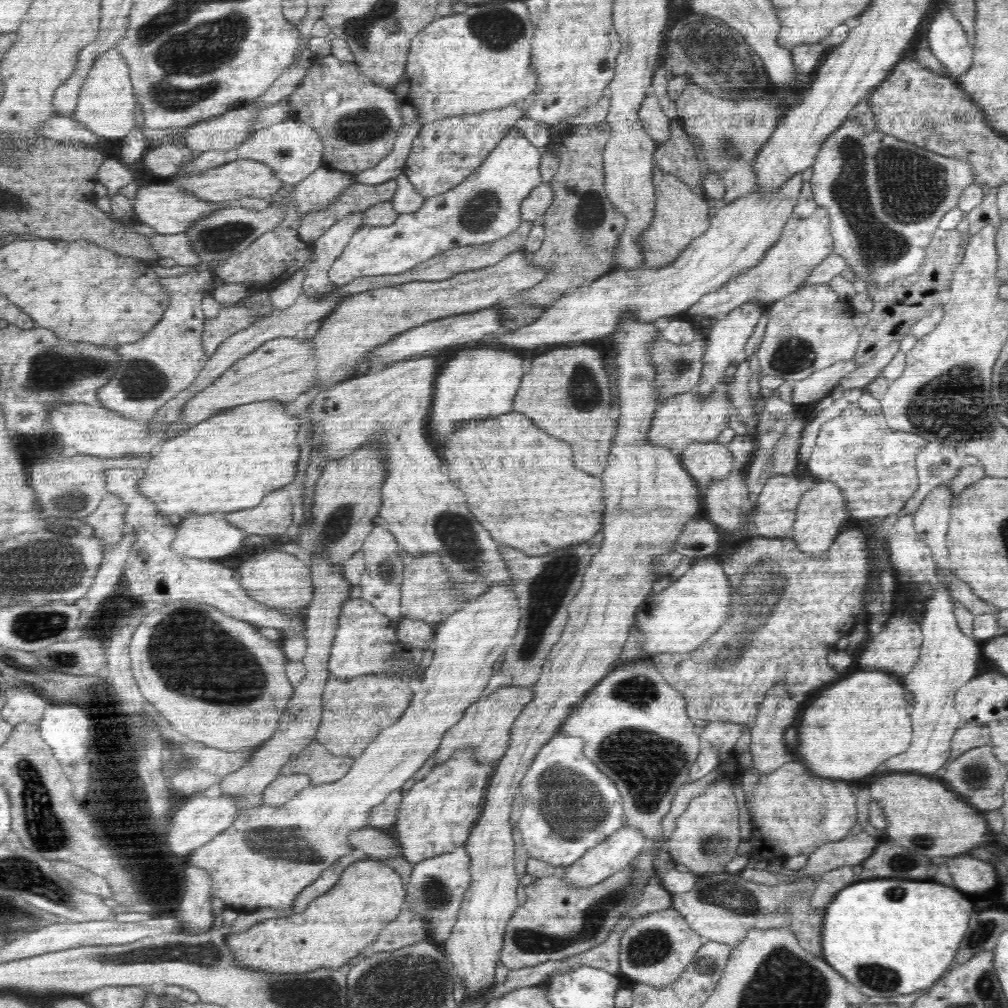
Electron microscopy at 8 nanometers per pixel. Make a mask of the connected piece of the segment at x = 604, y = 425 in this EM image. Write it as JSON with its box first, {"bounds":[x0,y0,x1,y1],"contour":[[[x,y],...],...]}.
{"bounds":[513,348,615,474],"contour":[[[554,348],[529,362],[513,400],[516,412],[534,420],[546,434],[568,442],[576,454],[576,466],[588,474],[598,474],[607,468],[615,432],[615,412],[611,406],[611,387],[606,372],[598,348]]]}

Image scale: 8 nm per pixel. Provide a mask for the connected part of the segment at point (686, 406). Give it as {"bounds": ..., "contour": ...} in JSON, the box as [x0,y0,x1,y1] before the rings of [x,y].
{"bounds":[647,387,735,454],"contour":[[[725,387],[715,389],[706,398],[699,396],[695,390],[676,394],[654,411],[647,441],[654,446],[678,450],[682,454],[684,448],[690,446],[690,442],[716,441],[720,431],[729,427],[732,418],[735,419],[735,408]]]}

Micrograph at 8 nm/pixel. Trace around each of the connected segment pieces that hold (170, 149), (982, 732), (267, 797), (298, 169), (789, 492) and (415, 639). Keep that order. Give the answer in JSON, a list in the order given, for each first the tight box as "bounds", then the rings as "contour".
[{"bounds":[143,144,197,177],"contour":[[[166,144],[150,148],[143,154],[144,166],[160,177],[172,177],[178,174],[182,162],[194,160],[197,153],[192,152],[188,146],[182,148],[175,144]]]},{"bounds":[934,722,991,778],"contour":[[[963,722],[952,736],[951,753],[948,757],[948,762],[939,768],[935,773],[934,778],[941,778],[946,773],[946,768],[953,760],[956,760],[961,754],[968,752],[980,746],[989,745],[991,733],[988,725],[974,726]]]},{"bounds":[261,774,311,806],"contour":[[[305,774],[278,775],[266,788],[261,796],[261,804],[282,806],[294,798],[303,788],[310,786],[311,780]]]},{"bounds":[239,118,323,185],"contour":[[[288,118],[272,126],[254,131],[239,146],[239,158],[263,162],[269,166],[284,185],[296,185],[308,178],[323,162],[323,142],[316,128],[294,118]]]},{"bounds":[753,475,812,538],"contour":[[[774,475],[766,480],[753,510],[753,523],[760,537],[780,538],[790,534],[800,498],[812,488],[812,478]]]},{"bounds":[397,618,436,649],"contour":[[[402,618],[397,623],[397,640],[413,649],[432,649],[434,648],[433,638],[436,628],[426,620],[414,620]]]}]

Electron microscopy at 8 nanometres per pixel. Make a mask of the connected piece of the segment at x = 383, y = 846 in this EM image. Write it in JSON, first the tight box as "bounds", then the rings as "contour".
{"bounds":[347,829,401,860],"contour":[[[380,829],[354,830],[352,834],[348,834],[347,838],[354,849],[362,850],[371,857],[376,856],[377,859],[394,860],[397,856],[401,856],[399,842],[385,834],[384,831],[380,832]]]}

